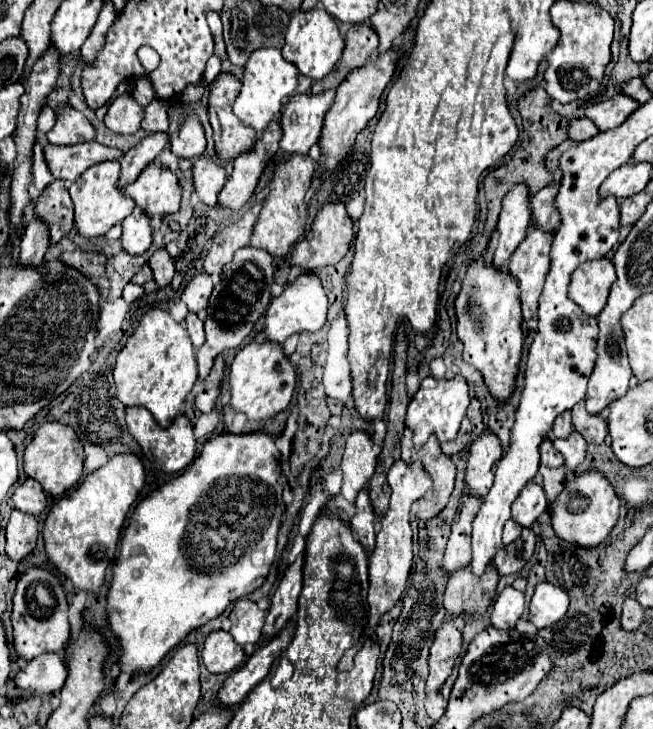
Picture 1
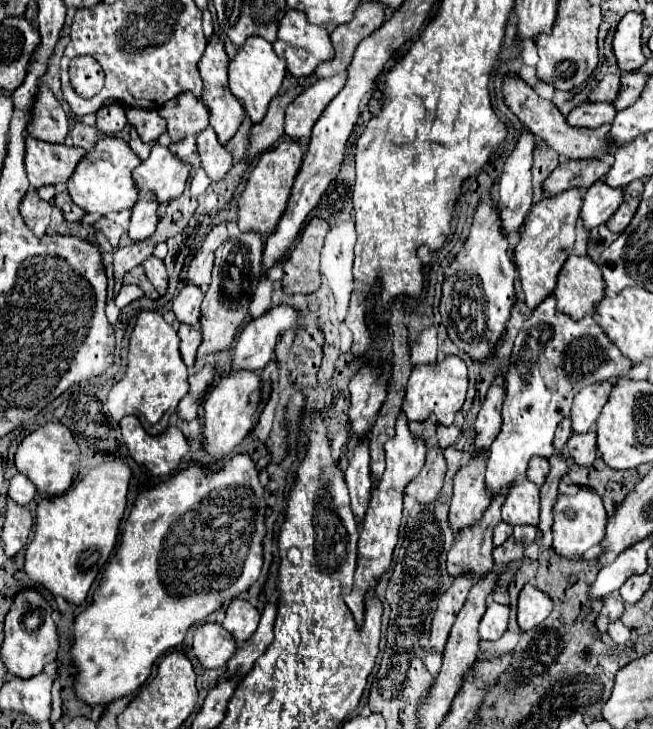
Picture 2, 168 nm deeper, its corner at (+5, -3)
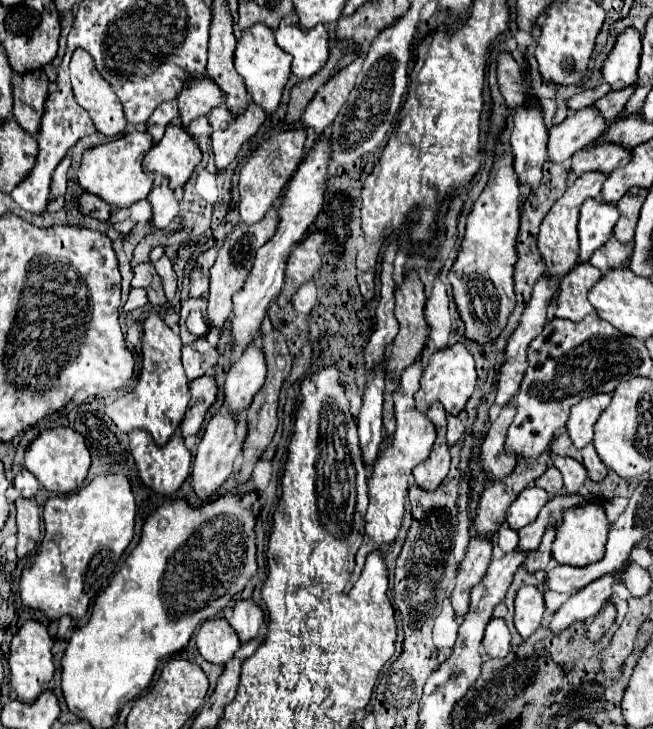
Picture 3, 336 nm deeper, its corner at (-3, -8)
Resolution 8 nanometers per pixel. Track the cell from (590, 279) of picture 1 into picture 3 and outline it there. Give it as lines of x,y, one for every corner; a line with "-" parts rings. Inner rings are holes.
589,262
577,264
577,268
573,268
559,284
559,306
555,316
579,322
587,314
593,314
595,308
587,300
587,294
601,280
601,276
603,274

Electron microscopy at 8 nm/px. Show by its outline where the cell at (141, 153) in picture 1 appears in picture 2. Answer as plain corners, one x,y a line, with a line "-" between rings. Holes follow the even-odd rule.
129,107
127,121
129,121
129,125
135,127
141,141
155,141
165,131
165,119
161,119
159,113
151,111
151,109

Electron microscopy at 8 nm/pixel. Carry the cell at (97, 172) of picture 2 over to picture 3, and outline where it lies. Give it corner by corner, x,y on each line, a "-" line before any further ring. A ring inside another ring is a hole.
131,132
113,142
85,150
83,162
77,172
81,188
89,194
99,196
103,202
107,202
113,208
129,208
131,204
147,198
147,194
153,188
155,176
149,176
149,172
143,170
143,158
147,156
151,146
153,144
149,140
149,134

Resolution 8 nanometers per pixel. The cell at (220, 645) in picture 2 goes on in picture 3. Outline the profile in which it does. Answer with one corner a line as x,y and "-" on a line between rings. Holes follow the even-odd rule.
225,618
205,620
195,640
197,640
199,654
207,662
219,666
225,666
229,660
233,660
235,652
241,646
237,632
231,628
231,624

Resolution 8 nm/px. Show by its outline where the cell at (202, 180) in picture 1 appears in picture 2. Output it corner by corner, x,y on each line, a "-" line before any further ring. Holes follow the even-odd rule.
213,127
197,133
197,151
201,155
201,167
207,171
211,181
221,181
231,167
231,151
221,145

